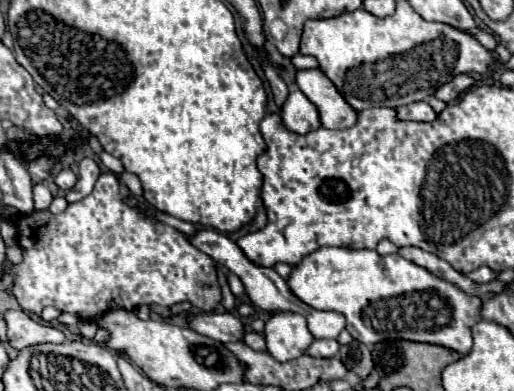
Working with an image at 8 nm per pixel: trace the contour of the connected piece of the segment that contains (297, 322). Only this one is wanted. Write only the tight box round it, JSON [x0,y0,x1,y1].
[264,312,314,362]

